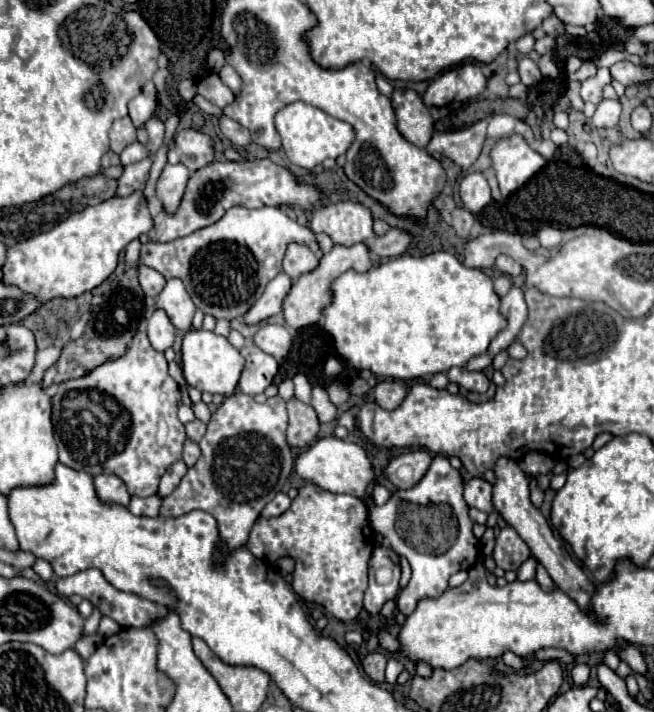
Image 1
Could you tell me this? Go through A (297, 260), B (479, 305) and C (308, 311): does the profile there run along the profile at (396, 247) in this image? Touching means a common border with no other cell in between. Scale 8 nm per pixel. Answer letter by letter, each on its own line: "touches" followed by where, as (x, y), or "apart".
A: apart
B: touches (389, 258)
C: touches (369, 254)

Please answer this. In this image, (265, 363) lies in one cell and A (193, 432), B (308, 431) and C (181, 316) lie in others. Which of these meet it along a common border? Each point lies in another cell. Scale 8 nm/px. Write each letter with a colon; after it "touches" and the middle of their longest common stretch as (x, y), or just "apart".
A: apart
B: apart
C: apart

